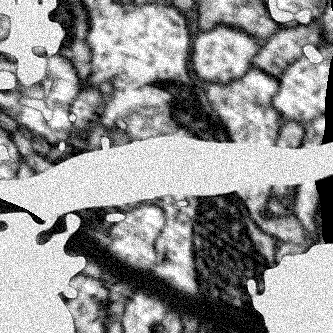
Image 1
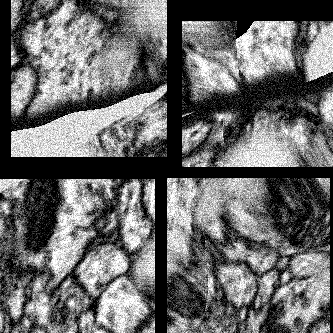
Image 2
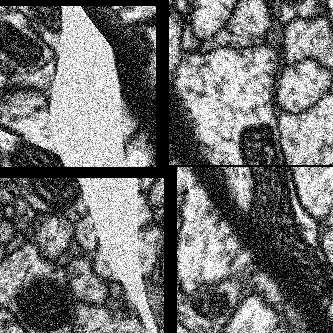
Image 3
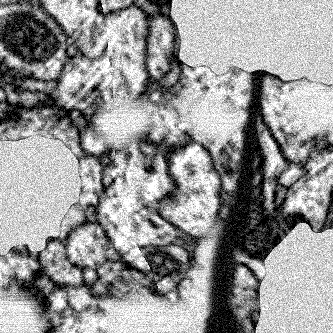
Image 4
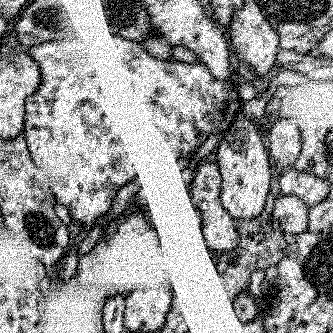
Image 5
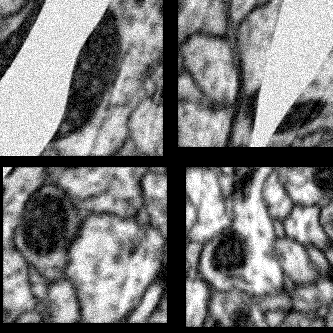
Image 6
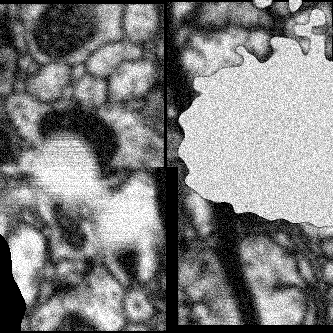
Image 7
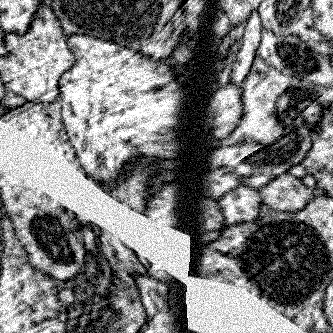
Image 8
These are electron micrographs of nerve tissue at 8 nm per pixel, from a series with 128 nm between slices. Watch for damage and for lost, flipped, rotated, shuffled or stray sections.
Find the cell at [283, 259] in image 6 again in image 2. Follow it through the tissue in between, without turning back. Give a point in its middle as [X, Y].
[239, 287]

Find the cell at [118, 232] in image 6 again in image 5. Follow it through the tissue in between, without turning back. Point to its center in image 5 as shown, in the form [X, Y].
[255, 40]

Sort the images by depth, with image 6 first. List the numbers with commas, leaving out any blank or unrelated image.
6, 1, 3, 4, 2, 7, 5, 8

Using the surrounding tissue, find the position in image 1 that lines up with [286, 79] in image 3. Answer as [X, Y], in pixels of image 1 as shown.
[210, 34]

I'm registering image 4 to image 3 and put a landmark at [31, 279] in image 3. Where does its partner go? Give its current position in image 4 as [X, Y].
[10, 274]

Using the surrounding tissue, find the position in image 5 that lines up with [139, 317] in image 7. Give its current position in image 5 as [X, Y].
[284, 119]

